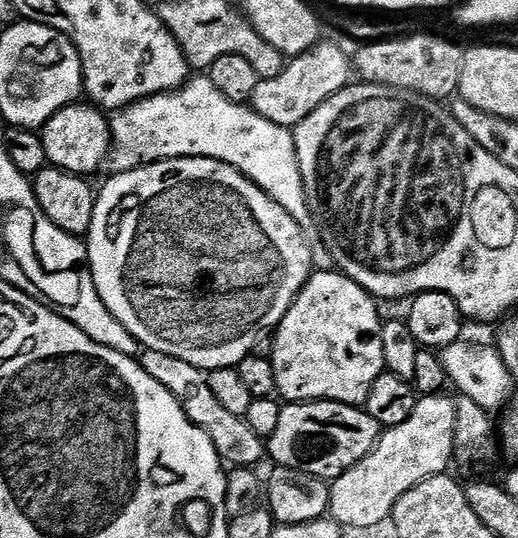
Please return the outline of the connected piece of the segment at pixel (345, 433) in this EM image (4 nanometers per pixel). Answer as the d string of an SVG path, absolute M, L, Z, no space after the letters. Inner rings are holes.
M309 400L307 402L288 402L283 405L278 414L278 427L274 429L274 434L267 437L266 452L276 464L281 464L281 469L287 470L292 474L299 474L305 478L311 478L321 482L331 482L339 478L342 474L346 474L346 470L350 470L358 462L362 462L362 458L366 458L369 452L376 446L378 439L378 425L369 418L367 411L361 410L359 407L350 404L339 404L333 400Z

